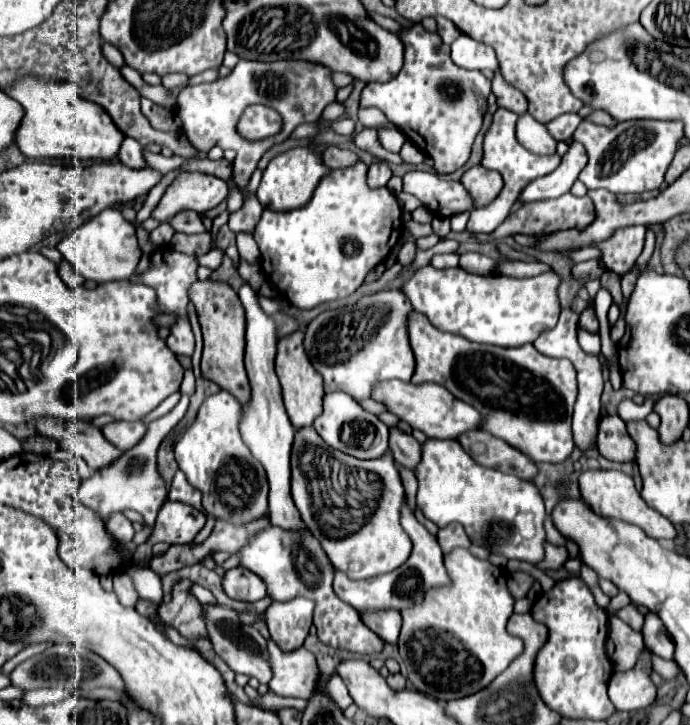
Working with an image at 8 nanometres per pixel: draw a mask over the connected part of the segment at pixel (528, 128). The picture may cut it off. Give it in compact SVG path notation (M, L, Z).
M525 113L517 124L517 140L535 154L553 154L557 140L549 134L547 126Z

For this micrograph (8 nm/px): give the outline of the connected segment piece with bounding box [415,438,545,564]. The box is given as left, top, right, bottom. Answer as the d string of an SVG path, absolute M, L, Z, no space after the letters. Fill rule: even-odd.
M427 438L421 446L423 458L415 466L415 476L419 480L417 506L439 528L459 522L473 544L487 548L493 554L503 554L505 558L527 560L537 564L543 560L543 520L545 520L545 504L531 480L523 480L511 474L503 474L495 468L485 468L477 464L457 440L441 440ZM521 512L531 512L535 516L535 536L523 538L515 516Z

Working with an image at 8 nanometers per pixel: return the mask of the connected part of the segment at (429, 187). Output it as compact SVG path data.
M411 170L403 176L403 192L413 194L435 216L451 218L461 212L473 212L471 194L457 180L445 180L435 172Z

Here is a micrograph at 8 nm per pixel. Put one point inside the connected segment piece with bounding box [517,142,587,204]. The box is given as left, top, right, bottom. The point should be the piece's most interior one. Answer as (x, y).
(559, 182)

